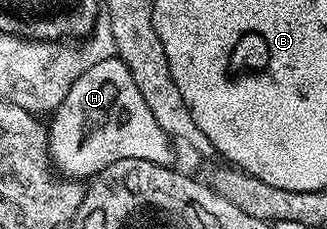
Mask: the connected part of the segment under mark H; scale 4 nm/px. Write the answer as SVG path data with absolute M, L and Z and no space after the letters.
M117 57L104 59L85 70L72 84L50 120L50 163L66 179L92 179L122 158L139 158L164 168L176 165L174 143L152 117L130 70Z

